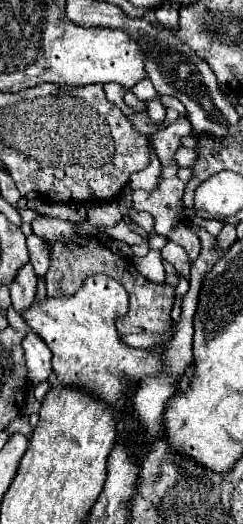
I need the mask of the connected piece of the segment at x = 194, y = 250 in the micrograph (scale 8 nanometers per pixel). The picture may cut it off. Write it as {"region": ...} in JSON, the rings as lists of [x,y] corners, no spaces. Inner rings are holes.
{"region":[[[178,225],[170,231],[168,235],[170,241],[182,245],[186,249],[186,253],[190,255],[190,259],[194,261],[198,257],[198,251],[200,251],[200,239],[196,235],[196,231],[190,227],[190,225]]]}

